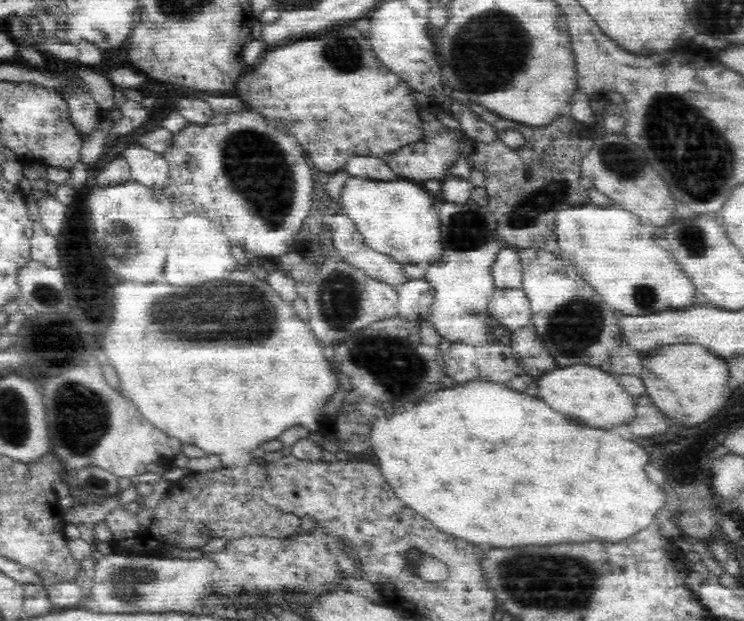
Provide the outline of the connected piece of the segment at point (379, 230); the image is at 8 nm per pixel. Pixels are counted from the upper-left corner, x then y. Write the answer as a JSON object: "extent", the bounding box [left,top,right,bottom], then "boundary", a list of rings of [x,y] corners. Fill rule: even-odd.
{"extent":[338,176,440,265],"boundary":[[[348,176],[344,180],[344,186],[338,202],[342,204],[342,212],[354,223],[354,227],[362,235],[362,240],[368,248],[391,256],[401,264],[425,265],[434,260],[434,256],[440,252],[438,244],[438,215],[433,206],[432,198],[426,194],[424,188],[420,188],[414,182],[376,182],[376,180],[362,180],[358,176]]]}

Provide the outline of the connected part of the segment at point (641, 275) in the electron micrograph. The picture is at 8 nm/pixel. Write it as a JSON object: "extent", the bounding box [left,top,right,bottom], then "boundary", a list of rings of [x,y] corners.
{"extent":[554,206,694,315],"boundary":[[[570,206],[570,208],[562,208],[562,210],[558,209],[554,212],[554,240],[556,244],[562,251],[562,256],[570,262],[572,266],[574,266],[574,270],[612,306],[614,310],[622,310],[624,314],[628,315],[647,315],[654,314],[660,312],[660,310],[672,309],[672,310],[684,310],[684,308],[688,308],[688,306],[692,306],[694,304],[694,285],[686,278],[686,274],[678,268],[678,264],[672,260],[672,256],[670,256],[670,251],[664,250],[660,248],[652,238],[648,238],[648,232],[646,232],[646,236],[642,236],[642,226],[638,226],[638,228],[634,228],[632,226],[632,222],[638,222],[638,216],[634,216],[633,212],[630,210],[626,210],[625,208],[616,208],[616,206]]]}

